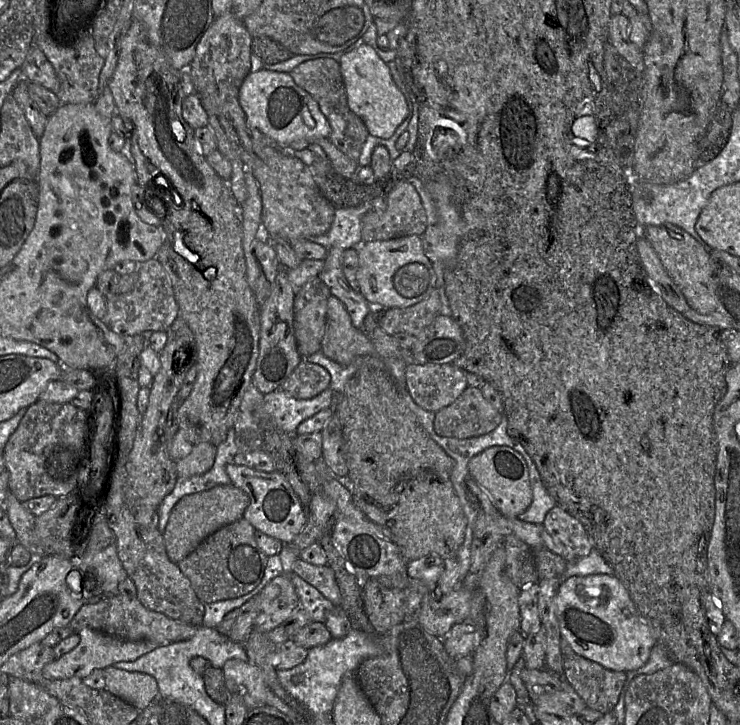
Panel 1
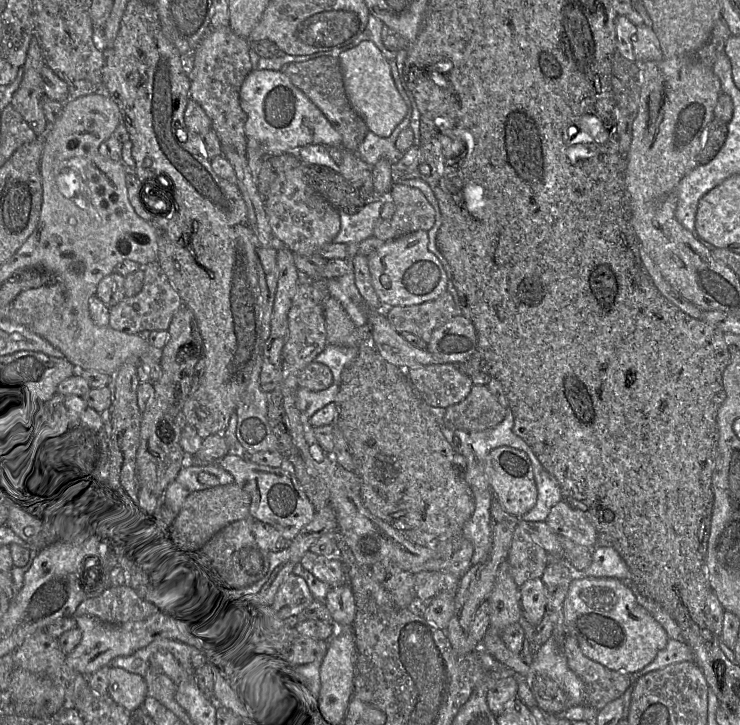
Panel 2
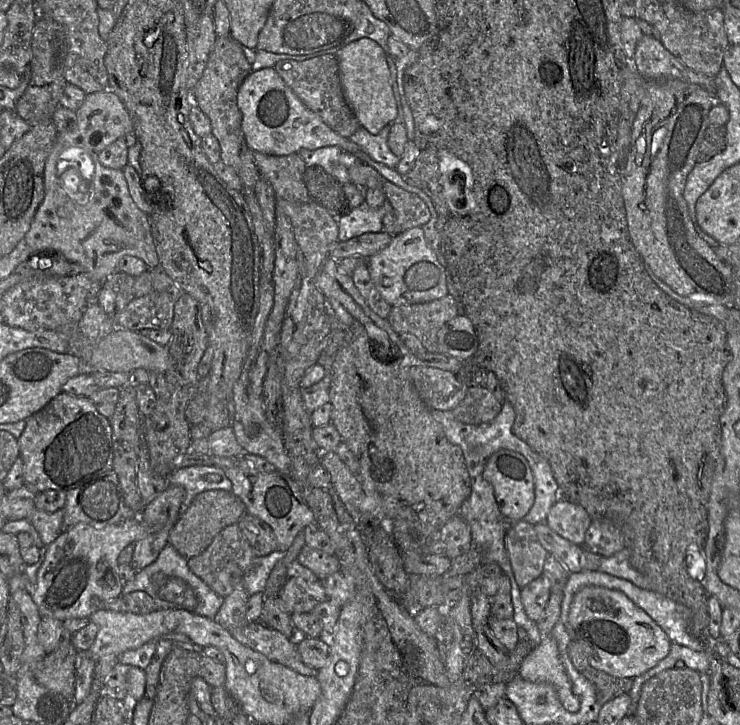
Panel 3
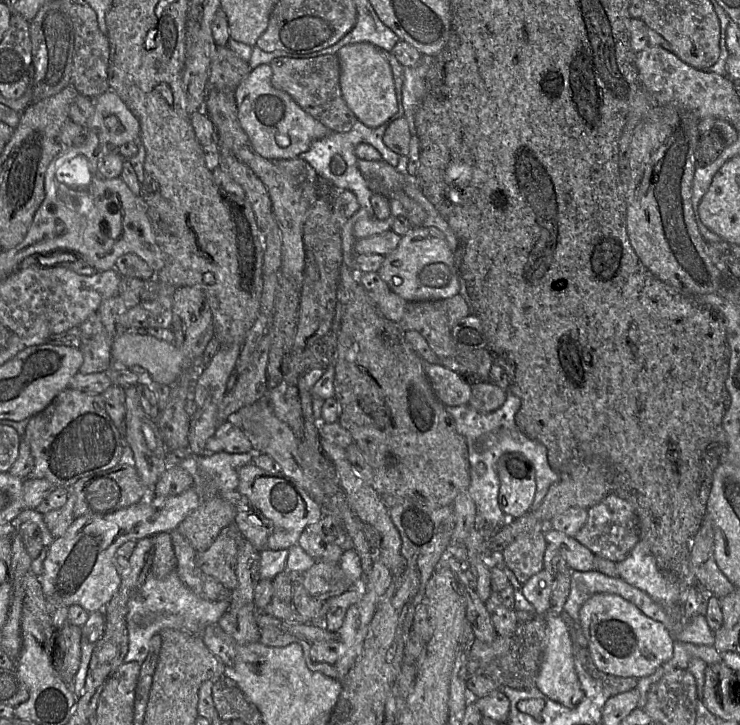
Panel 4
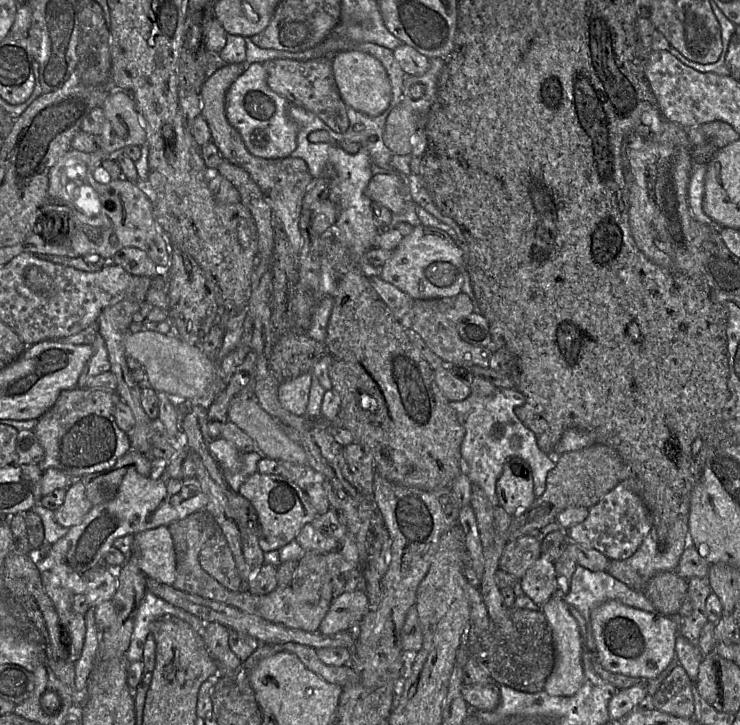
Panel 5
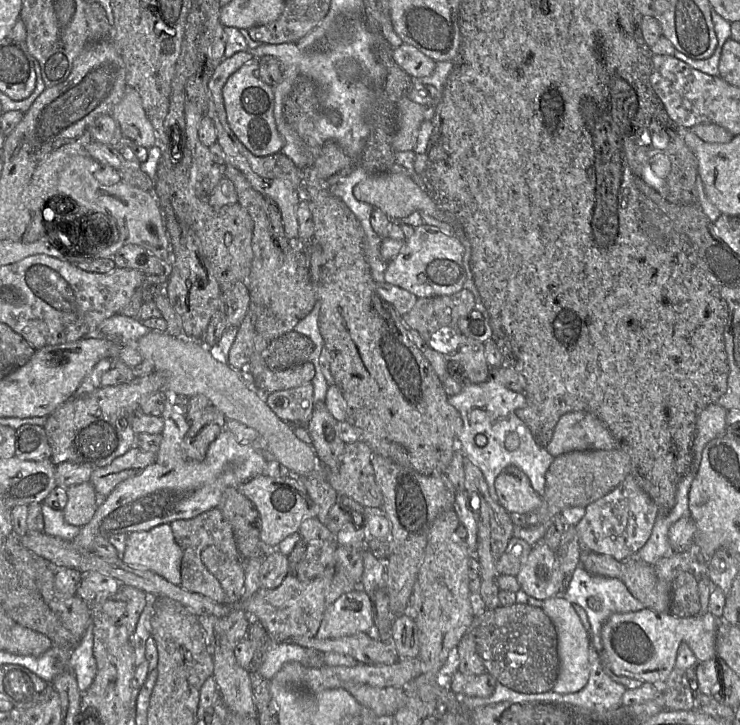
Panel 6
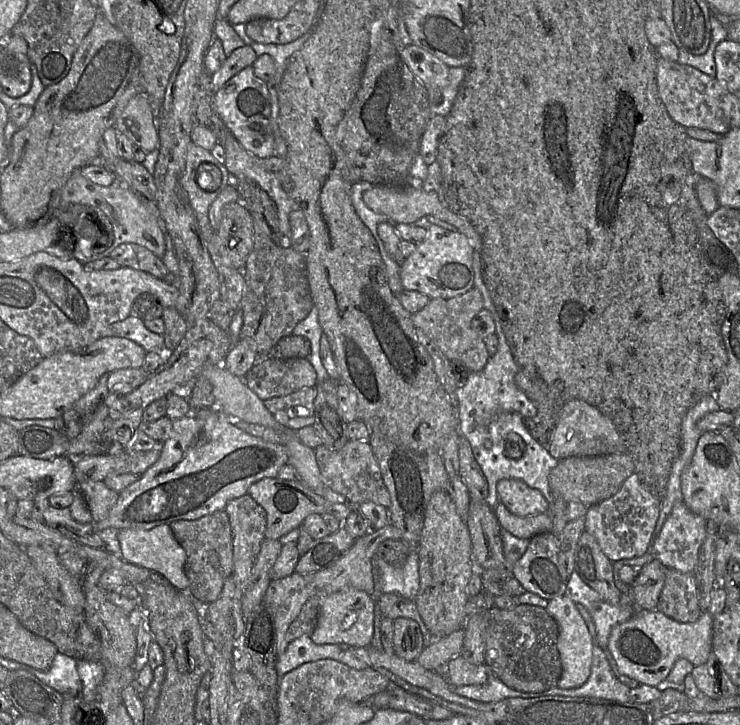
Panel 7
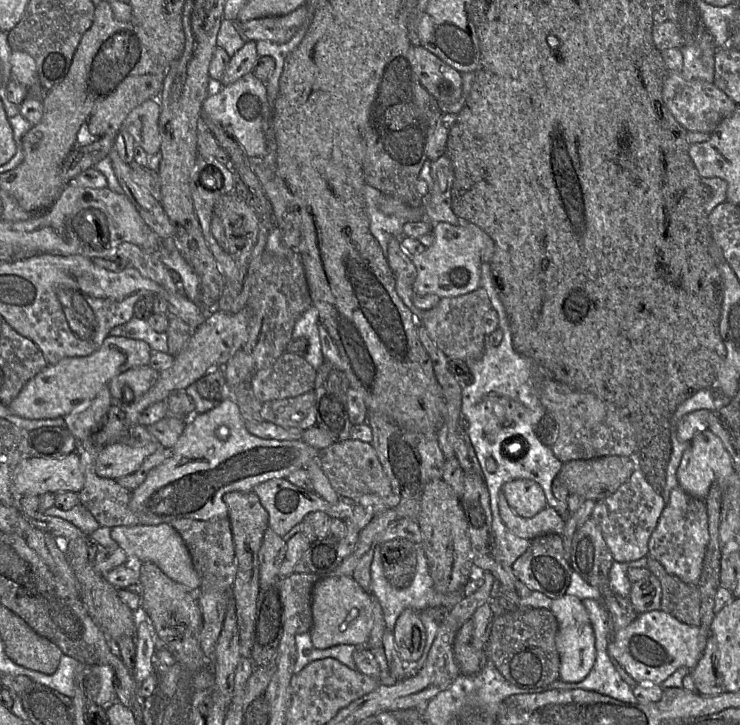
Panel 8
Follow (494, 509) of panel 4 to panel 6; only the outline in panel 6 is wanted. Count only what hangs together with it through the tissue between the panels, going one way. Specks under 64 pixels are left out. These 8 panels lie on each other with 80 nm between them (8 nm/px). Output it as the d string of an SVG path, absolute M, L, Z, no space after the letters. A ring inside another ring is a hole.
M490 376L481 384L463 384L461 392L450 396L448 402L459 412L461 418L458 450L481 470L491 499L498 502L495 479L508 466L520 468L529 478L532 488L543 497L546 472L555 458L546 448L536 443L529 428L516 415L518 409L526 406L525 395L507 389ZM477 435L486 437L485 446L476 444Z

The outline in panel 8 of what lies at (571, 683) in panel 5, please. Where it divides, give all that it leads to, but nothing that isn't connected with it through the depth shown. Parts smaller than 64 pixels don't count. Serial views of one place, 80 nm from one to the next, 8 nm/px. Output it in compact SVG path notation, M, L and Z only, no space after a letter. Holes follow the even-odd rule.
M565 594L552 601L550 610L558 621L556 646L560 657L560 680L581 682L591 671L596 659L595 635L583 601Z

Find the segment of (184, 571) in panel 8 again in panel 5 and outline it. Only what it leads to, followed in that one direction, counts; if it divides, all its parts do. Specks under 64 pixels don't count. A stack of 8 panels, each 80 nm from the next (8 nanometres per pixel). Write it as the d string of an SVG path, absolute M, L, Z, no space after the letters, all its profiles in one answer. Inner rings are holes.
M159 526L133 535L133 552L145 576L173 585L176 579L176 554L168 526Z

